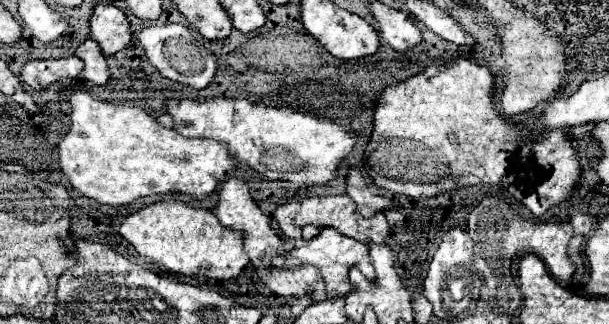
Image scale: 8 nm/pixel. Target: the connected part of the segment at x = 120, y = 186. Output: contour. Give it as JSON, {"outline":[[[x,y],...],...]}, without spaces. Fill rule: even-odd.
{"outline":[[[70,91],[70,131],[66,131],[58,143],[58,165],[70,185],[98,203],[128,205],[144,195],[182,191],[194,199],[202,199],[216,189],[224,173],[234,169],[234,161],[224,143],[212,139],[188,139],[178,131],[162,127],[144,109],[132,105],[112,105],[96,101],[86,91]]]}

